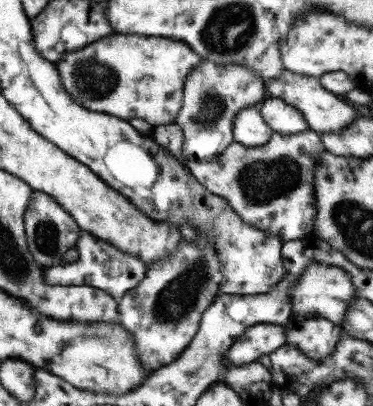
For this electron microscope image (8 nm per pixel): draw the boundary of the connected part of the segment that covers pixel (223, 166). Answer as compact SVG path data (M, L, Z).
M306 129L301 133L289 135L272 132L269 139L257 147L243 147L240 143L232 141L211 161L202 162L184 157L184 162L189 173L208 192L222 197L241 221L286 242L312 235L312 223L316 212L313 176L317 167L316 159L323 150L325 149L318 133Z

